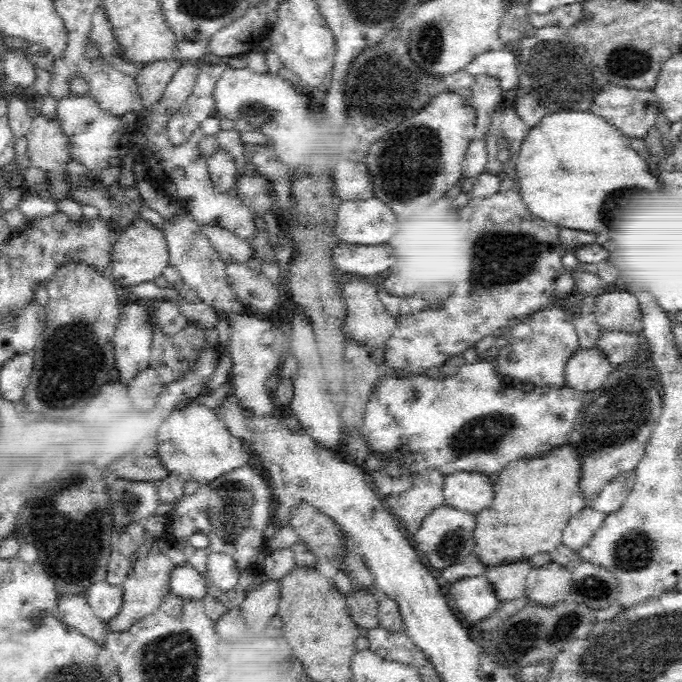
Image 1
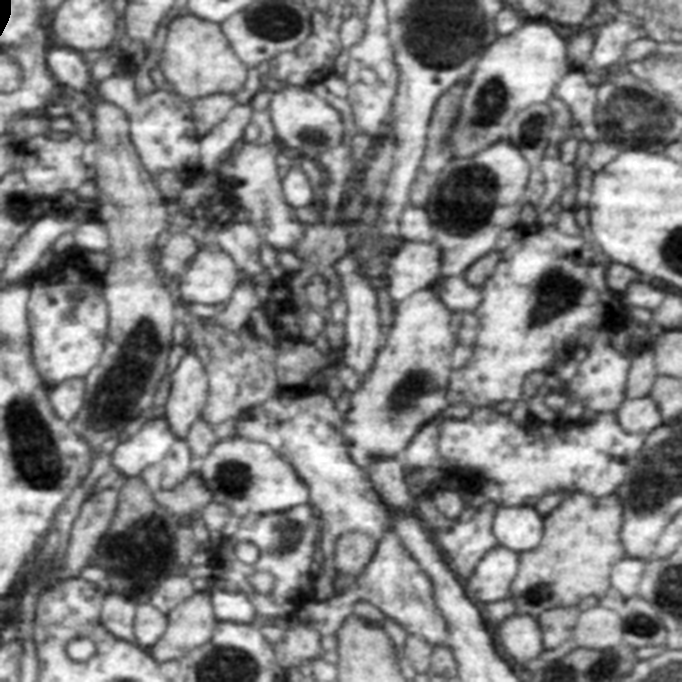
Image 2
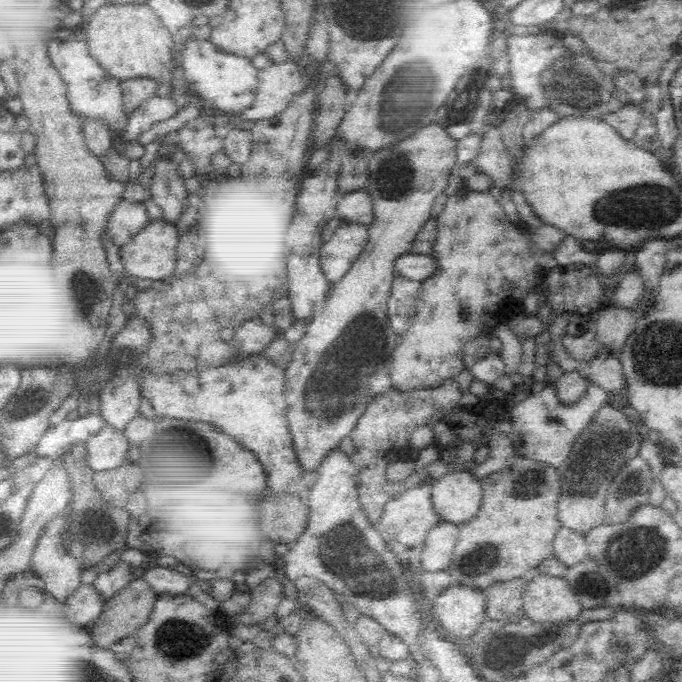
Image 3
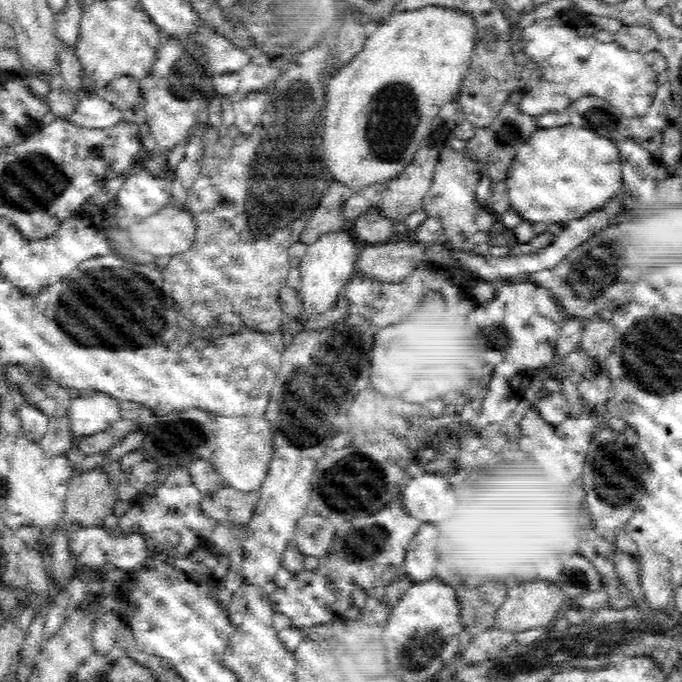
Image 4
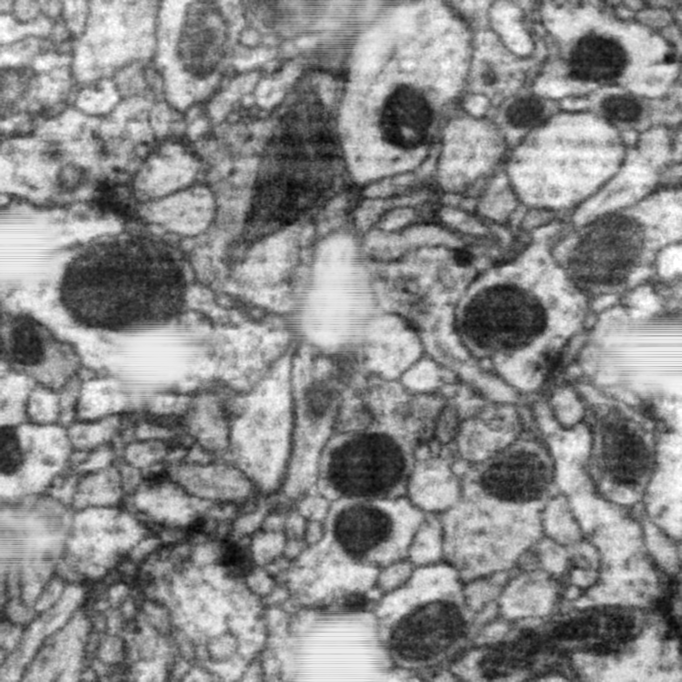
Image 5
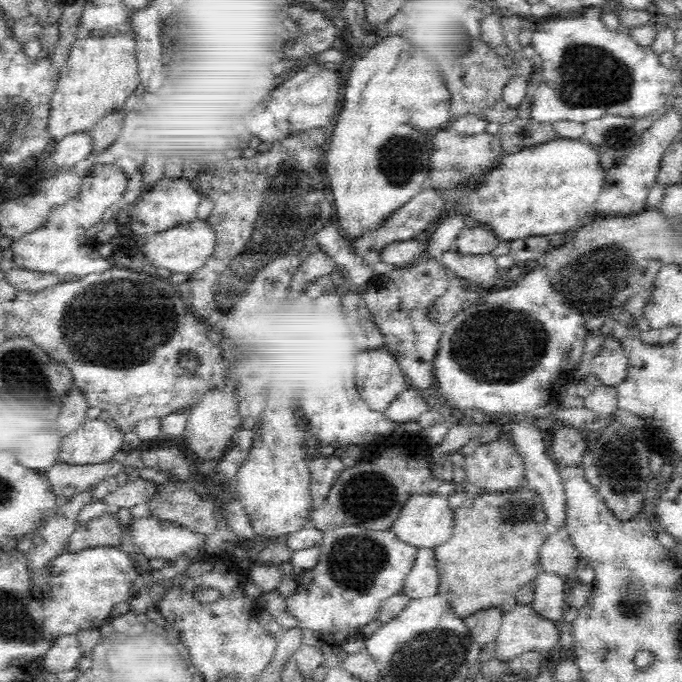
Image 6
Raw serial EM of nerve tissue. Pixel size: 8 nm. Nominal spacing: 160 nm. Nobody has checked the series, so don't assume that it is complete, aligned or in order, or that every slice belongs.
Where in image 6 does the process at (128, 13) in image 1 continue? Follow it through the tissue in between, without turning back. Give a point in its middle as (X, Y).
(101, 73)

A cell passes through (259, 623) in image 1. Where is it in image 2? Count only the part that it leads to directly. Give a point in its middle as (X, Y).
(394, 581)

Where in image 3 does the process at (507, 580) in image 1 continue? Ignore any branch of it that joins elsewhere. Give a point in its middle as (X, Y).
(504, 600)

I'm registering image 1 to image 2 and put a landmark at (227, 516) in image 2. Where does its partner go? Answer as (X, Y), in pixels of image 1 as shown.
(172, 491)

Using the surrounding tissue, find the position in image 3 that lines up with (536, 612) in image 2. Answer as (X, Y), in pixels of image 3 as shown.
(484, 577)

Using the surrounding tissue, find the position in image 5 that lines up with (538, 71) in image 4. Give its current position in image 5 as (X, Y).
(552, 53)

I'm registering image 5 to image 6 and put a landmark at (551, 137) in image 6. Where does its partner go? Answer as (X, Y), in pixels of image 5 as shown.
(562, 112)

